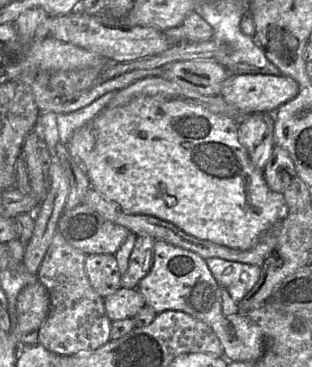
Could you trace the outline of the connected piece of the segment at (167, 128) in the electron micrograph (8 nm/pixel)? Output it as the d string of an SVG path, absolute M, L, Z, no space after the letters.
M140 96L124 105L104 109L90 124L95 137L95 146L90 156L89 168L87 169L91 188L94 188L106 199L117 204L128 214L153 216L175 225L186 234L197 239L207 240L229 248L247 250L257 242L266 230L279 223L289 213L283 194L270 190L264 180L263 171L258 170L251 163L246 149L238 140L239 123L235 120L216 115L202 106L181 100Z

